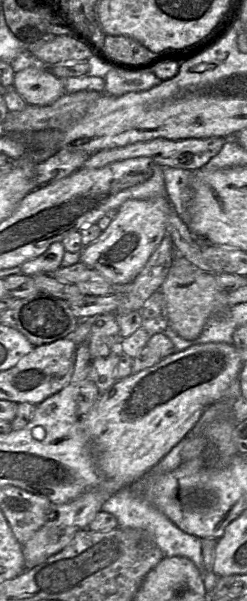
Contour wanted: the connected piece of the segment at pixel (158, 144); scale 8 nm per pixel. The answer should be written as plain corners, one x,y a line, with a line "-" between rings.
224,137
188,138
182,140
168,140
156,138
145,142
137,142
123,147
105,149
90,155
84,162
86,169
99,169
116,161
137,157
148,157
162,167
173,167
190,171
198,171
206,165
211,158
217,155
225,144

